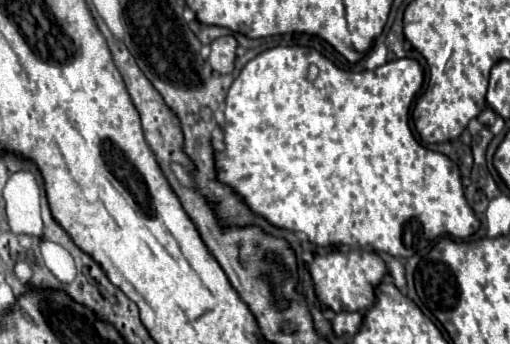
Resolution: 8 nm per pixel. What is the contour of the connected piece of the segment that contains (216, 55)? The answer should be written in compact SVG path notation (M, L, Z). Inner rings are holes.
M220 36L212 42L212 52L208 56L208 62L212 64L212 70L220 74L230 74L234 70L234 60L236 60L236 48L238 42L234 36Z

